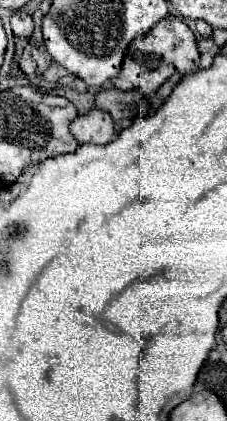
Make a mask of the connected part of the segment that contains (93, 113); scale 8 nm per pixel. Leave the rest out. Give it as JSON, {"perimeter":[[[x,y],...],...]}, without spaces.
{"perimeter":[[[93,107],[85,115],[77,115],[71,123],[71,135],[77,139],[79,145],[83,143],[97,143],[105,145],[113,139],[113,119],[107,111]]]}

